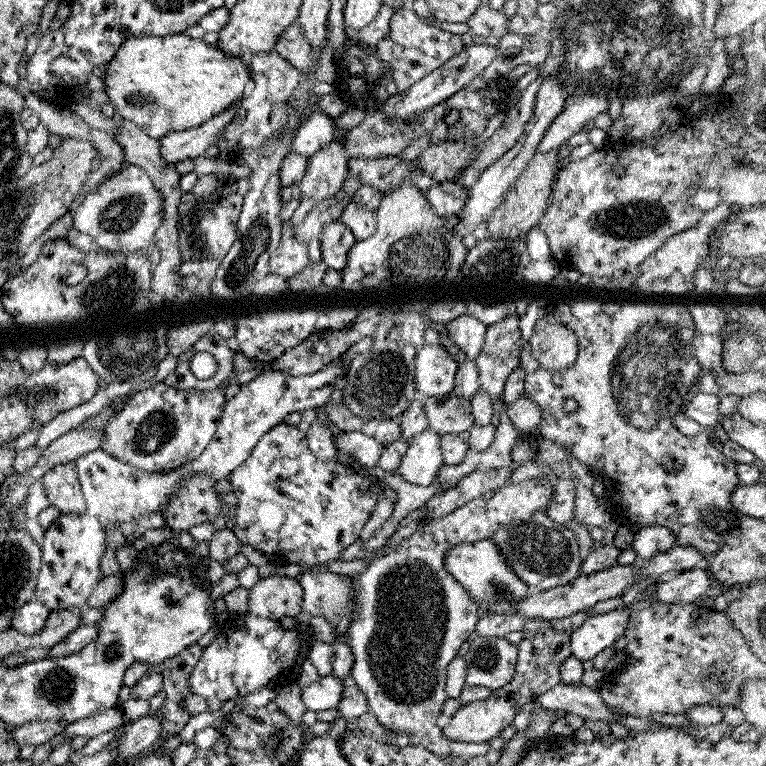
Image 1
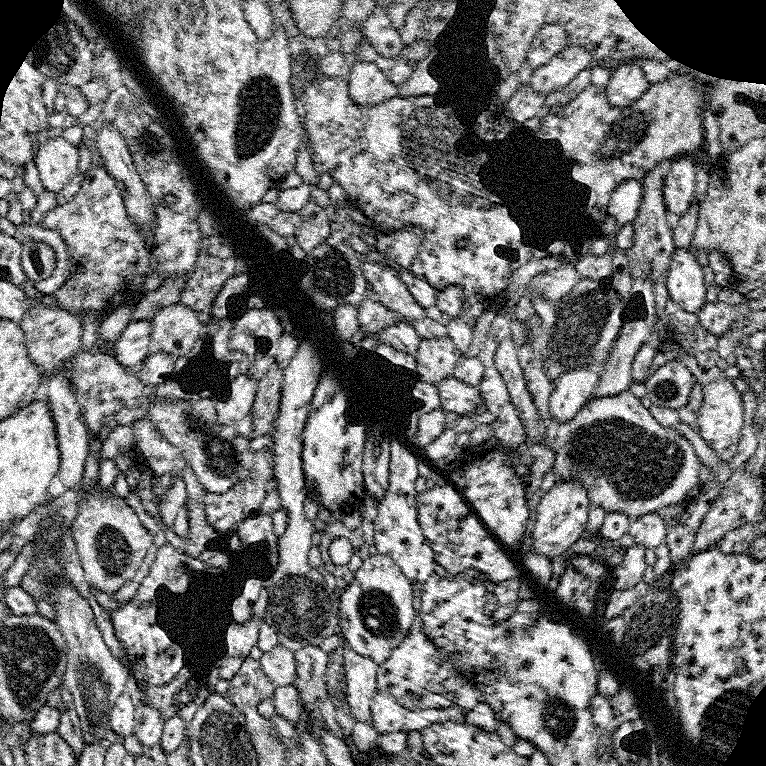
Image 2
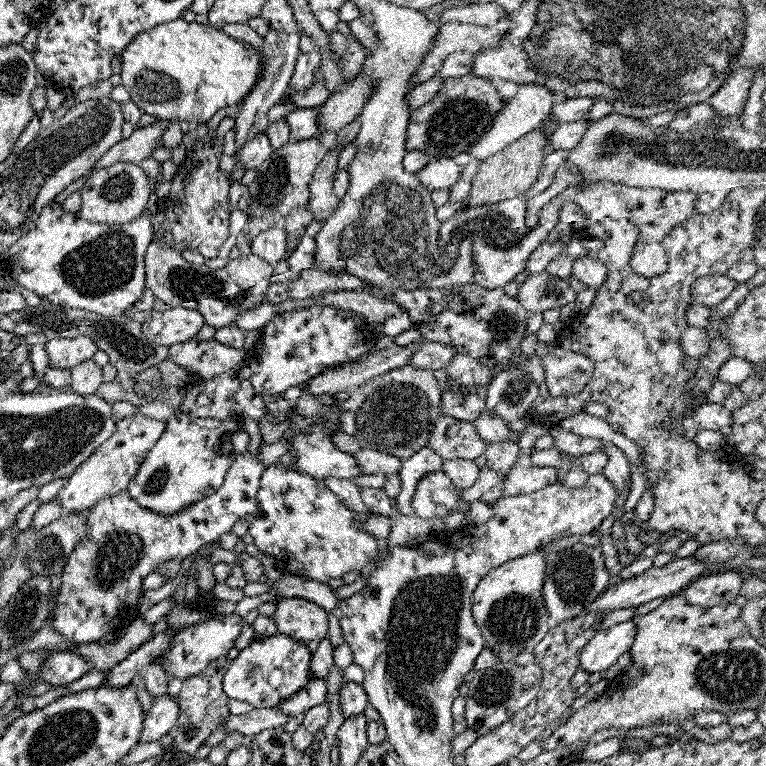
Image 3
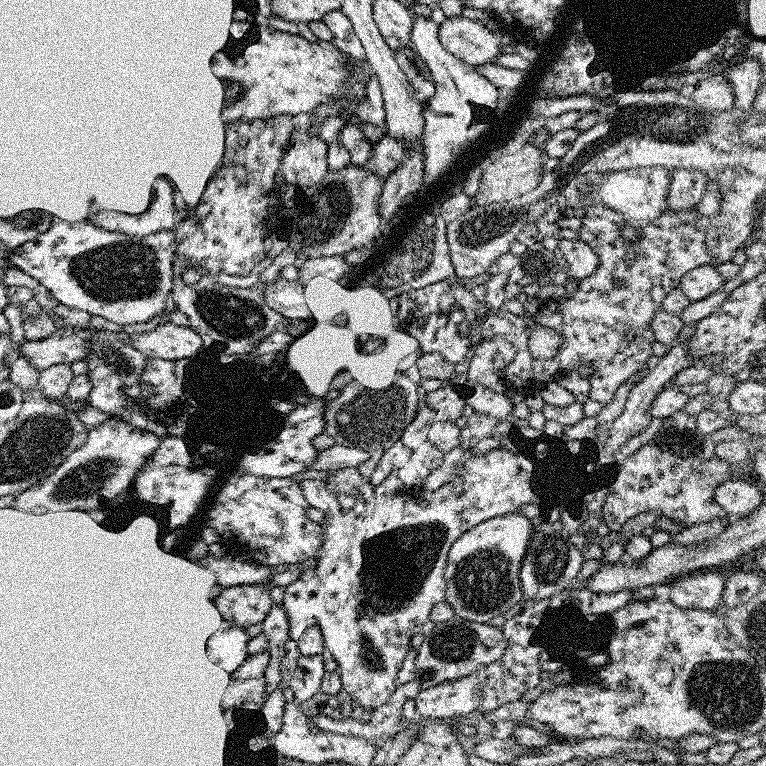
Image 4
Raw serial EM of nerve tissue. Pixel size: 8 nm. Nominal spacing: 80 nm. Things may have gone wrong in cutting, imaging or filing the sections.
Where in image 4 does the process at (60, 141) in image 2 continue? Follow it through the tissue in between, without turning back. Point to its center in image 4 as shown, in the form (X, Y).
(466, 41)

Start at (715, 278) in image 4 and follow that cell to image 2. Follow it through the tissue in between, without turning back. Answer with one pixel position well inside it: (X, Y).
(368, 88)

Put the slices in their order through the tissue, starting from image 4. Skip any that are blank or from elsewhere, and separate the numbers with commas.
4, 3, 1, 2

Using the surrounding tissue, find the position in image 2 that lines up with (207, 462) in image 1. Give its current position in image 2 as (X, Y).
(426, 585)

